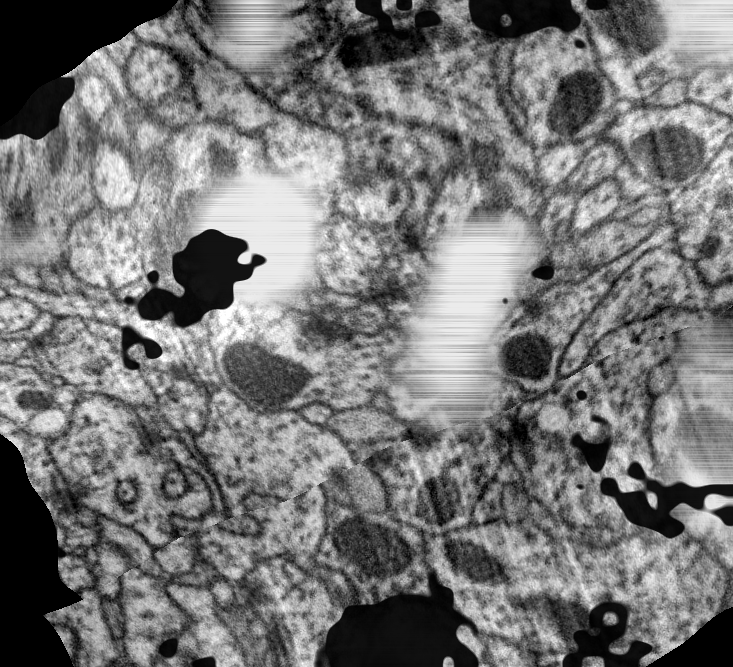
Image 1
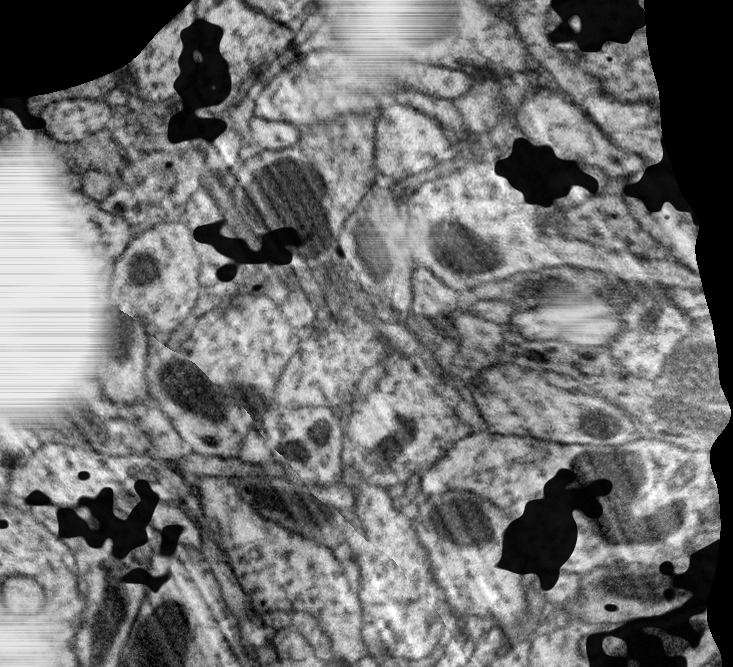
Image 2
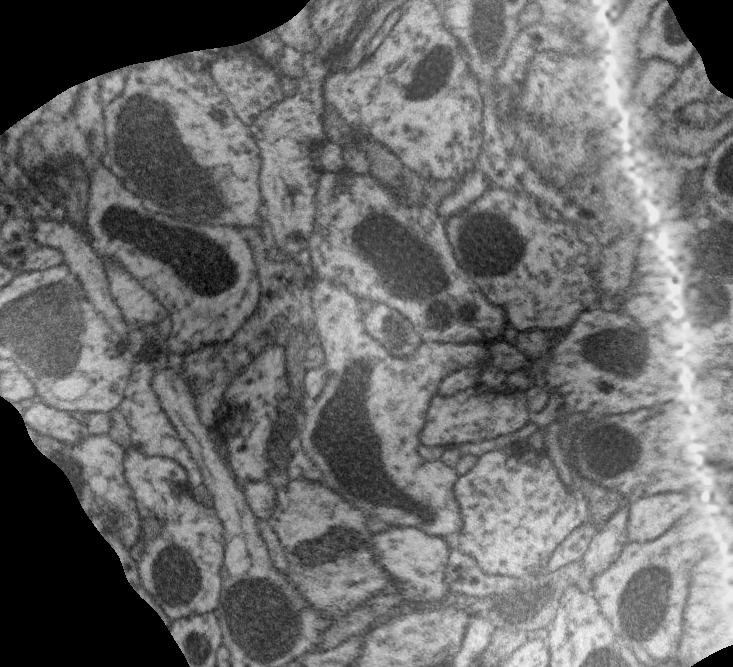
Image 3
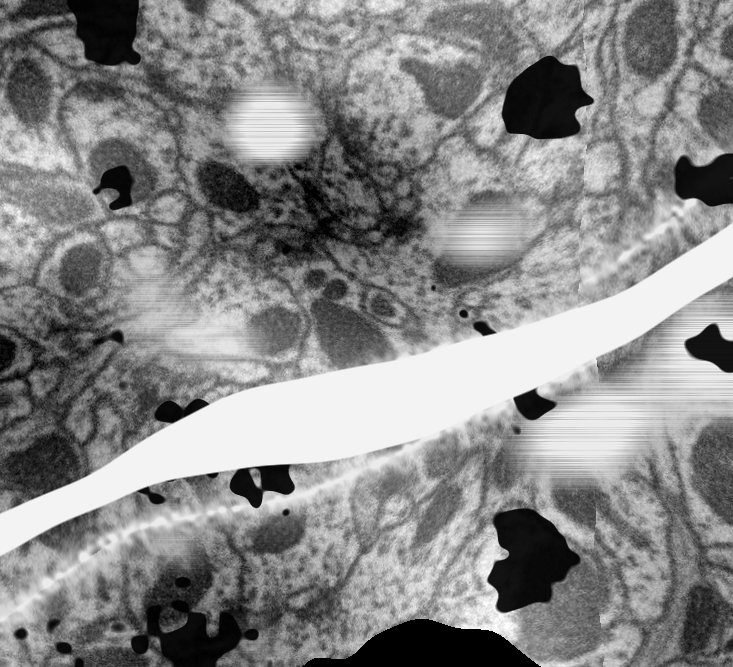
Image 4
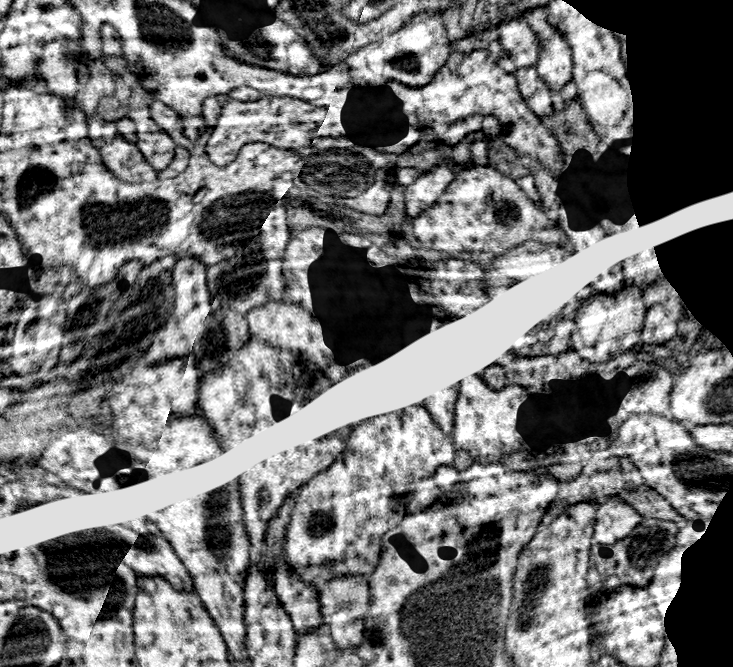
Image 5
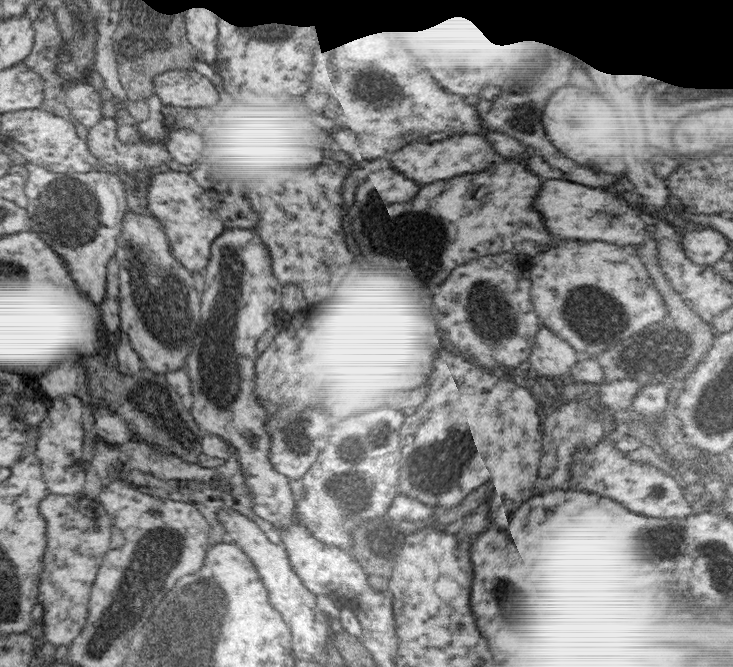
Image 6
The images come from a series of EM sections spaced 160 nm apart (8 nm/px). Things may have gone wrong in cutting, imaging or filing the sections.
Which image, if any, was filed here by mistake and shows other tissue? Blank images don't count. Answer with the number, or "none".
none

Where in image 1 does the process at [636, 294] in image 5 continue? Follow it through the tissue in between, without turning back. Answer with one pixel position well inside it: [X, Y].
[115, 182]

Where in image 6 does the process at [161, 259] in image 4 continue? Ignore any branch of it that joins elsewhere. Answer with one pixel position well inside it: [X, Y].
[613, 396]

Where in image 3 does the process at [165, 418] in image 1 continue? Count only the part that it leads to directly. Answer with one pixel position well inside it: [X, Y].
[259, 495]

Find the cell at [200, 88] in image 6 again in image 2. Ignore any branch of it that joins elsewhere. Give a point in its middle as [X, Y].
[70, 122]

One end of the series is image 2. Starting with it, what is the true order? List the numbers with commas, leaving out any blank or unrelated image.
2, 6, 3, 4, 1, 5

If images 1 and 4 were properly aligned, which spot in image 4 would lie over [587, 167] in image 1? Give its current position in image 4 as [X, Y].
[150, 235]

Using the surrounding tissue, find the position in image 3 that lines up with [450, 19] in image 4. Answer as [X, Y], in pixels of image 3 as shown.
[523, 598]

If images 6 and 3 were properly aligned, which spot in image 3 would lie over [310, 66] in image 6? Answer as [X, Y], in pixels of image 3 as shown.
[609, 624]

